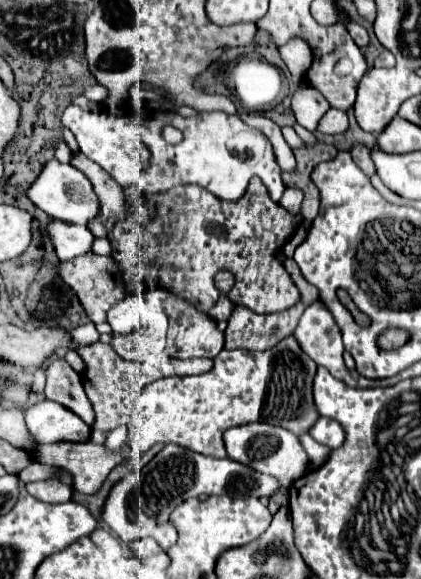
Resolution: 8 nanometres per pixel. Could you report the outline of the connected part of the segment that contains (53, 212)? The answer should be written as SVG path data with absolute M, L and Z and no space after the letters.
M51 159L43 167L41 175L31 185L27 195L47 215L51 215L51 217L55 217L59 221L67 221L69 225L85 225L87 227L99 215L99 211L101 211L99 199L95 197L95 189L91 185L91 181L87 179L87 175L81 173L79 169L75 169L73 165L59 163L57 159Z

